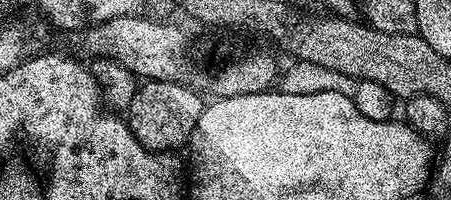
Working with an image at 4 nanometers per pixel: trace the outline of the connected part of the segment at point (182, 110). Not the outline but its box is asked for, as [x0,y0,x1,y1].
[126,80,206,153]

